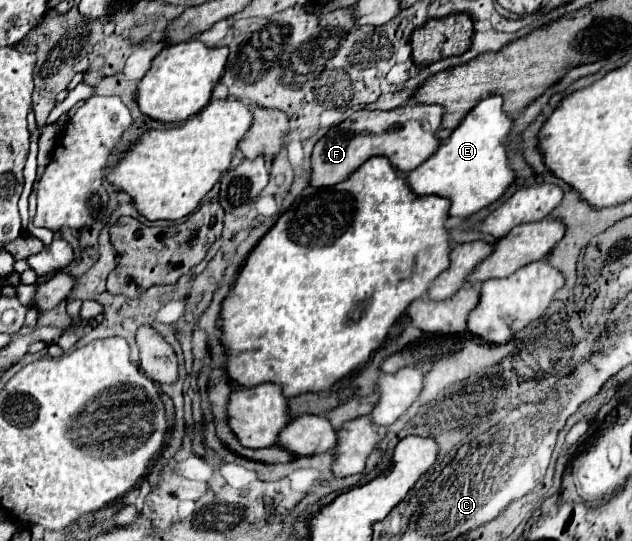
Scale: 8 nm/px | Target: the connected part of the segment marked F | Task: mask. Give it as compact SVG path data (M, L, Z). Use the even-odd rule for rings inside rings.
M406 105L392 111L360 109L340 125L334 125L314 145L310 183L314 187L336 185L350 177L366 159L374 155L384 155L394 167L398 167L398 171L410 173L438 151L440 139L436 137L436 131L442 123L442 117L442 105Z

